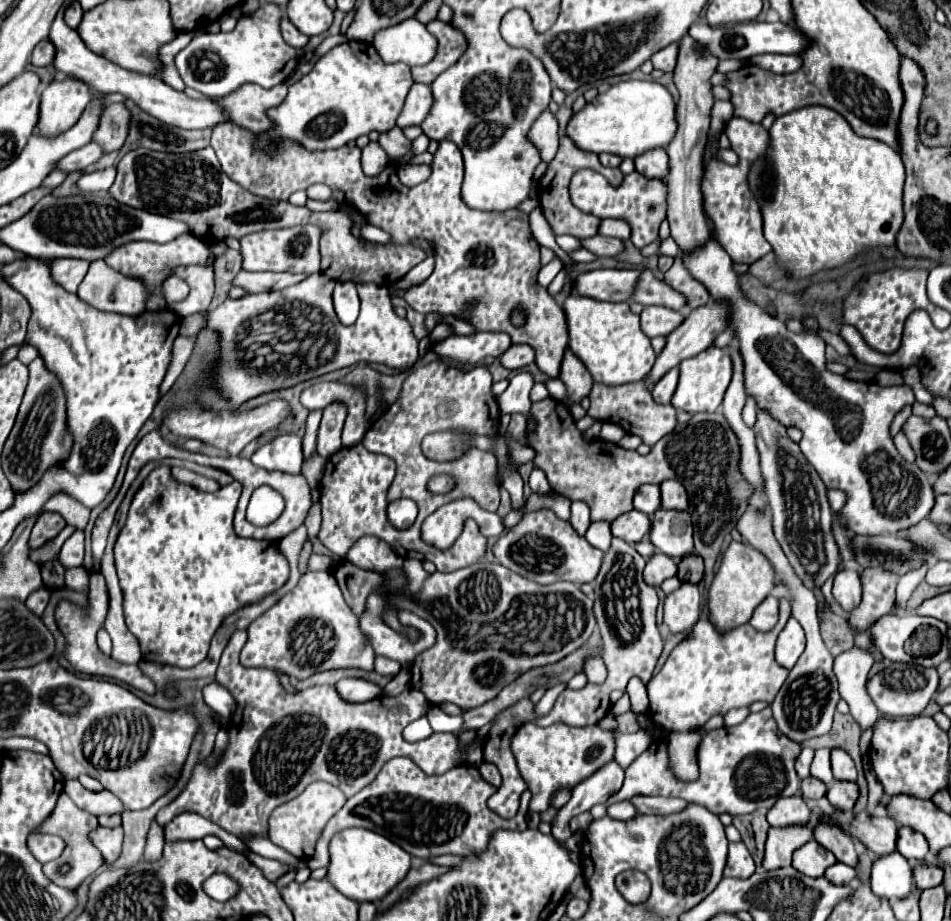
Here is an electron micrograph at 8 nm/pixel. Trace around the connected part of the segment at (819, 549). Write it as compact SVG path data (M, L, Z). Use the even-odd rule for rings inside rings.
M757 408L757 422L753 432L777 540L781 542L785 556L789 562L793 562L793 568L805 586L821 586L831 574L837 572L839 564L839 550L831 534L831 506L827 502L827 488L801 454L799 444L787 436L787 428L767 410Z

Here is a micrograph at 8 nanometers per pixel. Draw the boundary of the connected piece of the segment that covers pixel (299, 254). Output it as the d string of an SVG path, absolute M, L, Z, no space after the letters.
M293 226L285 230L263 230L241 238L243 270L261 272L305 272L307 275L320 272L319 230L315 226Z

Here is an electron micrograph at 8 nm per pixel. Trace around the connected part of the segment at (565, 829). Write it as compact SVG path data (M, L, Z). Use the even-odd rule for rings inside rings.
M609 762L609 766L603 766L601 770L597 770L597 774L577 784L571 792L571 800L559 810L557 818L551 824L553 838L557 842L567 842L573 834L567 824L569 818L591 810L595 804L605 804L607 798L615 794L621 786L623 786L623 770L619 768L617 762Z

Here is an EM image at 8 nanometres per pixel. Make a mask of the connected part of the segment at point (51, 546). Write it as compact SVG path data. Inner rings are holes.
M67 525L65 528L43 547L31 551L30 558L37 564L44 564L48 561L58 560L61 546L73 534L76 529L73 526Z

